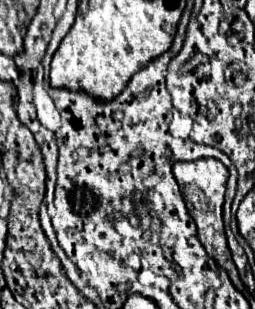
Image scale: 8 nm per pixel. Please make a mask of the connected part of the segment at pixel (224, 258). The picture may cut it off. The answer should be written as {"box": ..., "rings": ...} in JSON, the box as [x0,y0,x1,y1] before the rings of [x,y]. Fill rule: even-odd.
{"box":[172,158,238,276],"rings":[[[200,158],[200,160],[190,160],[190,162],[174,162],[172,172],[180,184],[188,214],[196,222],[198,240],[202,242],[206,252],[216,260],[216,264],[220,268],[224,268],[230,276],[238,276],[238,270],[232,262],[230,248],[228,248],[228,242],[224,236],[224,222],[222,222],[222,204],[224,204],[226,180],[228,180],[226,166],[216,158]]]}

